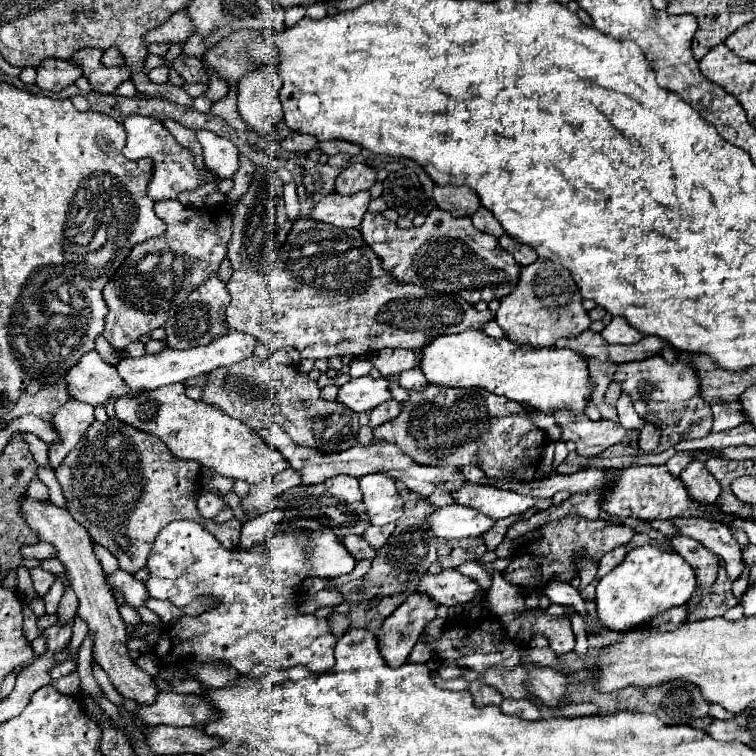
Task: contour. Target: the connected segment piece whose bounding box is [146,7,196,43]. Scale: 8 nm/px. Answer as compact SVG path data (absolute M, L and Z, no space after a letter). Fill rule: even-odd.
M188 7L174 13L164 25L158 29L152 29L146 35L146 43L174 43L174 41L186 41L194 35L194 23L188 17Z

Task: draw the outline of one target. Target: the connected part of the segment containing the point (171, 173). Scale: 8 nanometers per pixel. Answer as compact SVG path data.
M134 115L124 121L124 129L126 129L126 147L122 149L124 157L132 161L150 157L154 161L152 179L148 185L148 193L154 201L176 199L182 191L196 189L198 185L202 185L200 171L194 167L194 155L188 149L184 149L180 143L176 143L176 139L170 135L170 131L160 121L152 121L150 117Z

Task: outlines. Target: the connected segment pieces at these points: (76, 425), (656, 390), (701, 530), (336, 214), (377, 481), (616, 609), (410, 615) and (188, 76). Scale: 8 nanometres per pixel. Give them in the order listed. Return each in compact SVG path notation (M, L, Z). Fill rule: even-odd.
M70 399L62 409L58 409L52 423L58 429L58 433L62 437L62 443L50 447L50 465L52 465L52 469L56 469L62 463L62 459L74 449L74 445L82 439L82 435L86 433L86 429L94 421L96 421L94 419L94 407L86 405L82 401Z
M652 355L644 361L634 361L626 365L618 365L618 371L614 375L614 381L620 381L622 391L626 391L634 401L670 401L670 403L682 403L700 393L700 379L698 379L698 369L690 363L674 359L668 363L660 355Z
M678 519L674 521L678 531L686 537L702 541L710 551L718 553L722 561L726 563L726 573L730 581L736 581L742 571L744 571L744 559L742 559L742 549L732 537L730 529L718 521L708 521L708 519Z
M362 191L356 195L332 193L312 209L312 217L316 221L324 221L336 227L358 229L364 213L368 211L368 203L370 203L368 191Z
M380 472L362 476L360 489L364 493L364 505L366 513L370 513L372 525L386 525L402 517L404 499L392 477Z
M652 545L634 547L628 551L626 561L612 569L596 587L598 619L612 631L626 631L642 621L678 605L686 605L696 589L696 575L688 561L678 553L662 551Z
M412 593L392 615L384 619L378 633L378 647L390 667L406 663L406 657L420 639L422 629L436 617L436 607L438 605L430 605L422 593Z
M178 55L176 61L172 61L172 69L176 69L186 83L208 83L206 69L202 67L202 61L196 57Z

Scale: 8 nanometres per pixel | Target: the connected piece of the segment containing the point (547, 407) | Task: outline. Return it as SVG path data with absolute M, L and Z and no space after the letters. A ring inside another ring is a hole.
M466 329L456 335L442 335L430 341L420 349L422 353L422 373L426 379L434 385L444 385L444 387L482 387L494 395L504 395L510 401L516 403L528 403L530 407L542 411L542 413L556 413L560 409L568 409L574 415L582 415L584 407L592 401L594 385L590 383L590 373L588 373L588 363L586 357L572 349L542 349L542 347L530 347L530 345L518 345L512 343L510 339L494 339L488 337L484 331L478 329Z

